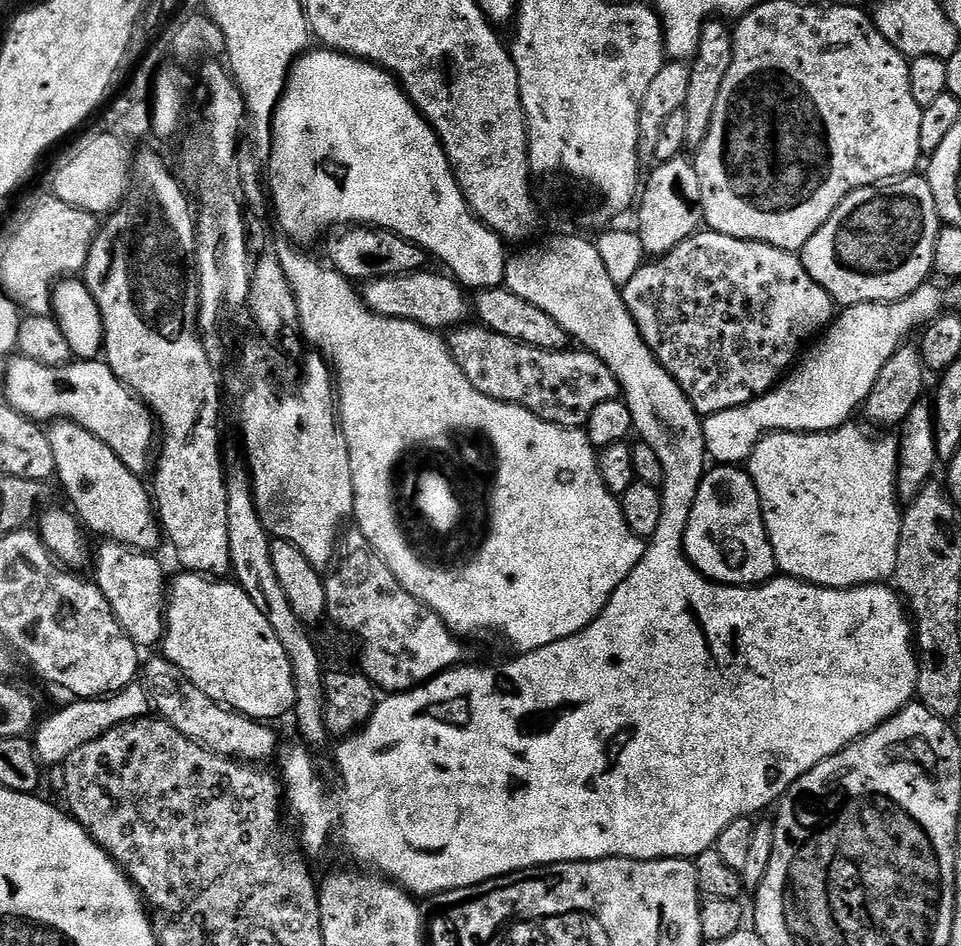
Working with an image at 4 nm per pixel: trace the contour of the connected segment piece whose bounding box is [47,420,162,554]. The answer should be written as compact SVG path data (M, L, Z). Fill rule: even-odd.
M73 420L53 423L47 429L48 441L54 450L58 481L72 499L71 507L89 529L105 532L109 541L125 544L149 554L157 551L162 540L162 524L153 493L141 477L124 464L122 458L106 442Z

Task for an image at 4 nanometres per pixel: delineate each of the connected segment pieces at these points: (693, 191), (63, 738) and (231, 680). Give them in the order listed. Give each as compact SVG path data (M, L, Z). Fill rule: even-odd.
M683 155L673 160L657 163L652 173L647 173L638 196L640 208L640 228L638 235L645 253L649 257L659 258L674 250L683 240L695 236L701 231L704 219L702 206L702 182L698 182L695 163L684 160Z
M140 682L130 683L122 690L109 692L107 696L76 698L71 702L73 704L66 705L57 716L49 720L41 719L35 729L34 743L41 765L63 765L70 754L74 754L74 750L82 750L86 742L94 742L94 738L102 738L102 734L123 724L143 720L150 712L150 696L145 685Z
M185 571L184 576L180 576L176 581L170 584L170 599L166 604L166 631L162 641L163 659L170 661L174 666L178 666L181 673L197 688L201 688L206 694L210 694L221 704L227 704L229 708L235 708L237 712L243 713L244 716L251 717L252 720L261 722L276 722L283 712L291 713L296 707L296 697L298 695L298 681L296 679L296 669L292 662L292 655L288 651L288 645L280 639L280 633L275 626L268 621L268 615L264 609L252 599L251 594L245 588L240 587L235 582L227 584L224 578L209 578L204 574L197 574Z

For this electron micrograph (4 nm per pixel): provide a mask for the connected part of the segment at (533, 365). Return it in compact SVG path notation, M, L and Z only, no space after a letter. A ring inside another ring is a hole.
M472 323L447 333L448 349L466 378L490 398L522 406L538 418L560 424L563 428L580 428L587 425L594 406L602 406L602 402L615 400L621 395L616 375L593 352L535 348Z

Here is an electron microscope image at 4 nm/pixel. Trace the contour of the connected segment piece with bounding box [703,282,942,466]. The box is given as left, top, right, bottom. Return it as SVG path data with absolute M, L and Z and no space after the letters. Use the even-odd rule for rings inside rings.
M925 282L914 294L905 300L894 300L886 304L853 304L845 307L844 312L835 317L826 331L803 353L802 359L770 389L766 395L758 396L742 406L730 410L718 411L703 419L703 436L709 457L719 465L741 465L749 461L756 445L764 435L770 432L831 432L853 419L852 416L868 399L870 390L882 374L882 366L905 343L912 331L923 329L941 315L940 292Z

